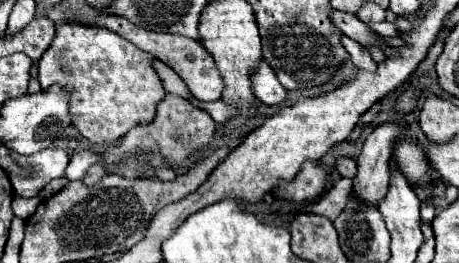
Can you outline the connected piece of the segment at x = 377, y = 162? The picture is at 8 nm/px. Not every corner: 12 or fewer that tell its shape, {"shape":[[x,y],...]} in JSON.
{"shape":[[384,123],[366,139],[352,191],[380,203],[388,191],[400,127]]}

